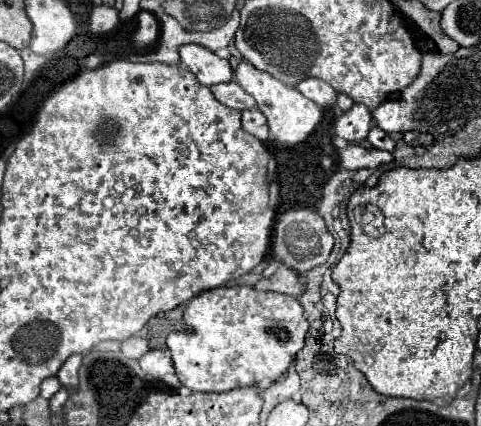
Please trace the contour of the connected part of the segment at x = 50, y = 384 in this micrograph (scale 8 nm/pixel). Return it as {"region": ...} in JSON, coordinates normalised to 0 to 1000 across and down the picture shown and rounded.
{"region":[[[110,880],[110,885],[98,885],[89,899],[85,899],[85,932],[94,932],[94,937],[106,937],[119,918],[123,918],[123,908],[127,908],[127,899],[123,899],[123,890]]]}

